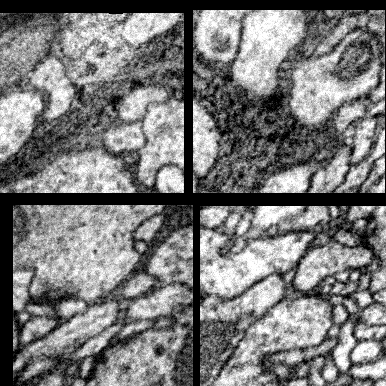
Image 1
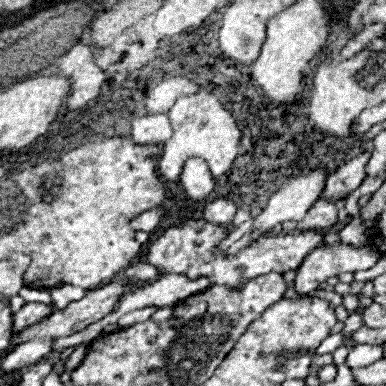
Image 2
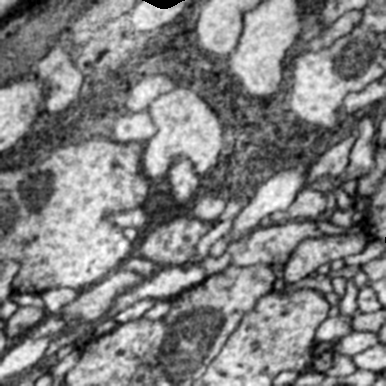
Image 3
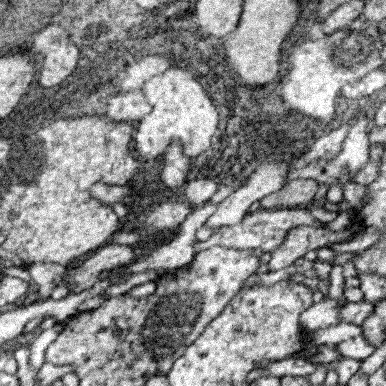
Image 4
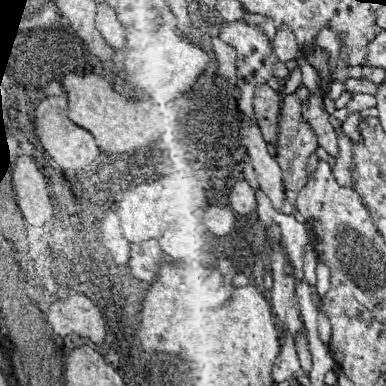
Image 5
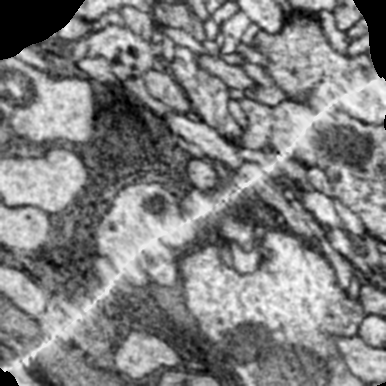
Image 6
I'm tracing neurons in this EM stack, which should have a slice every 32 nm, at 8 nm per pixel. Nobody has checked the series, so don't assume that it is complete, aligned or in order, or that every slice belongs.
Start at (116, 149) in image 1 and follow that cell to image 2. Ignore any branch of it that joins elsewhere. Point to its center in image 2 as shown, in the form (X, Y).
(155, 129)

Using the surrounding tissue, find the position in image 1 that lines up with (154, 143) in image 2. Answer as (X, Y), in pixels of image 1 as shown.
(128, 153)

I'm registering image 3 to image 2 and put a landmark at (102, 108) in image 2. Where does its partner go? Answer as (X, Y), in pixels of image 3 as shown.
(84, 108)

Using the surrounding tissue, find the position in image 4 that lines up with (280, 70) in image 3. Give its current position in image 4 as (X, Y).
(277, 55)

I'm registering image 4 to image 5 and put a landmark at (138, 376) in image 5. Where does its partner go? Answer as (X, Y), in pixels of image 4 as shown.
(13, 130)

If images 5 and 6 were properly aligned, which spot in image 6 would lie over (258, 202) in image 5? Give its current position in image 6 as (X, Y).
(214, 169)

